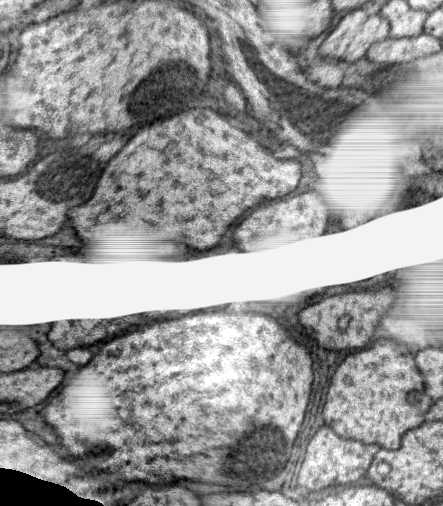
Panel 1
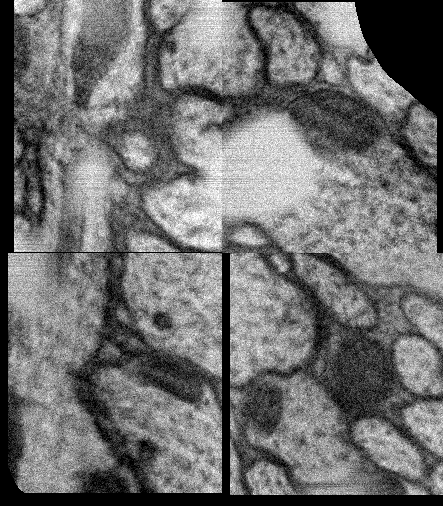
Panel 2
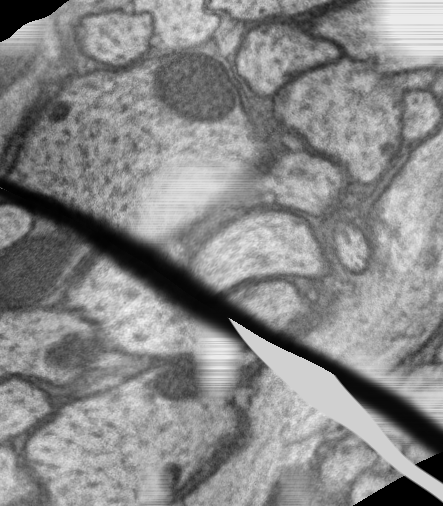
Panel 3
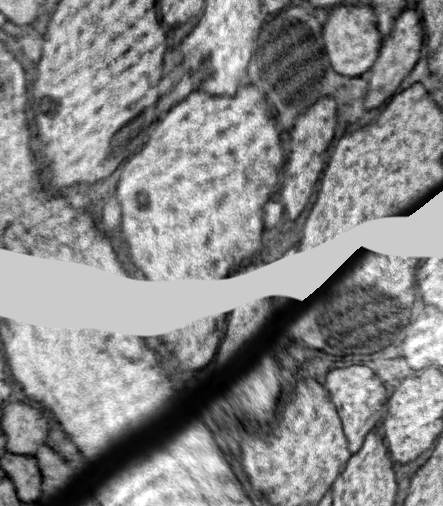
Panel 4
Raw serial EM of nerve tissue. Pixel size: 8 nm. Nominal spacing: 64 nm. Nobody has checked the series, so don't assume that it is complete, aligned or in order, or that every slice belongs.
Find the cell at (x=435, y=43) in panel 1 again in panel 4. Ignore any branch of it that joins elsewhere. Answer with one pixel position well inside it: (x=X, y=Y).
(x=58, y=474)

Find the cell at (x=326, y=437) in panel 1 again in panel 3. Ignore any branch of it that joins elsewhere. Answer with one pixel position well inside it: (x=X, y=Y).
(x=266, y=57)

